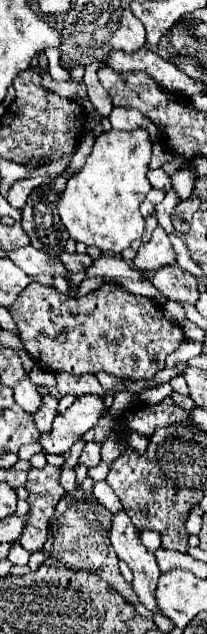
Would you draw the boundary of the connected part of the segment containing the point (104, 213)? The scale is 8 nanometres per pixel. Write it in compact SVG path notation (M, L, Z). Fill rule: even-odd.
M144 128L132 132L110 130L96 138L86 166L68 180L66 190L58 202L60 218L76 242L98 246L102 250L122 252L134 240L142 238L144 218L138 206L152 188L146 178L150 156L152 142Z

